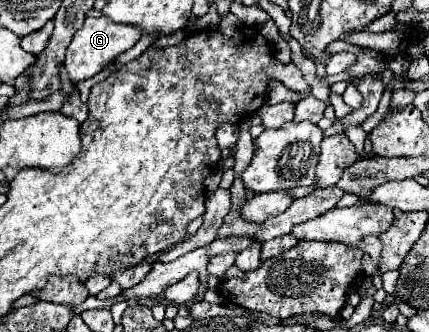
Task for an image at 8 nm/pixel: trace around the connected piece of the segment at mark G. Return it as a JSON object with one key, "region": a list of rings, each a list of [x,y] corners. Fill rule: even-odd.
{"region":[[[106,16],[86,18],[84,26],[74,34],[68,50],[66,50],[66,72],[72,82],[86,80],[102,70],[104,64],[118,58],[122,52],[130,50],[142,36],[142,30],[136,26],[114,24],[114,20],[106,20]]]}

